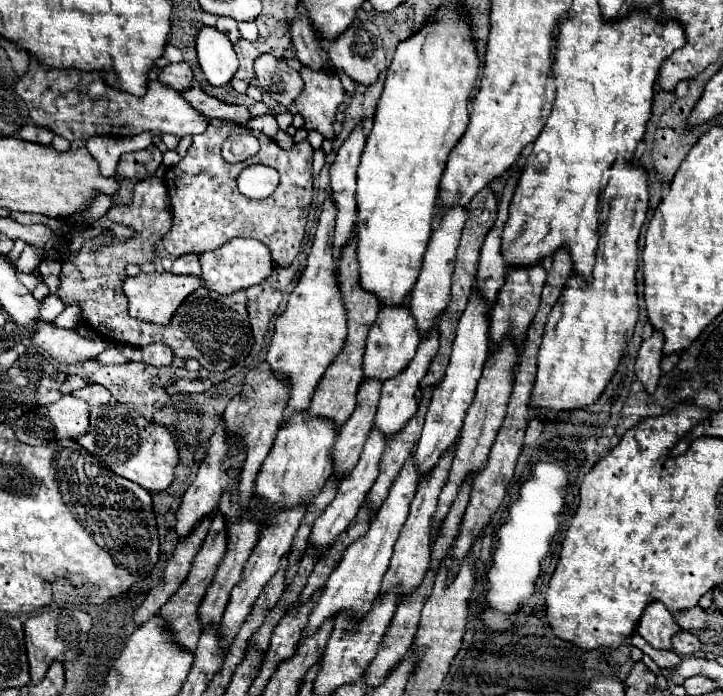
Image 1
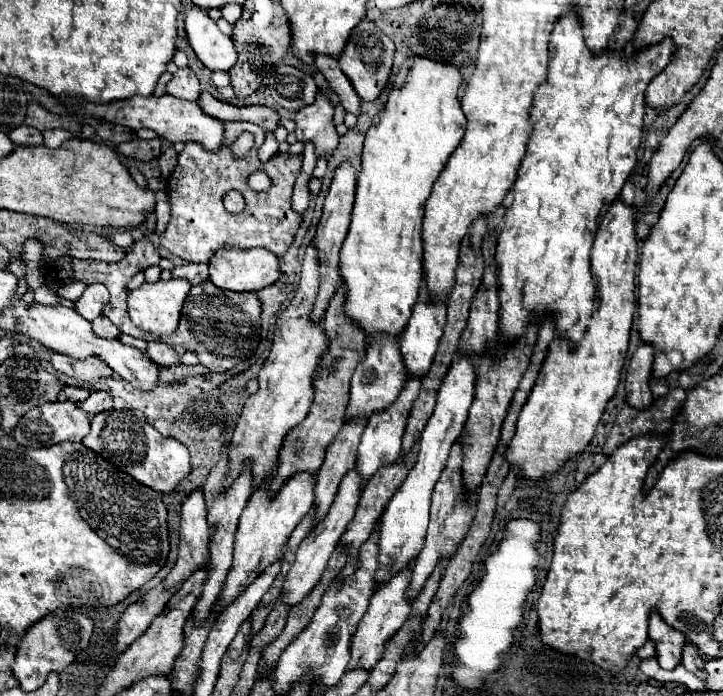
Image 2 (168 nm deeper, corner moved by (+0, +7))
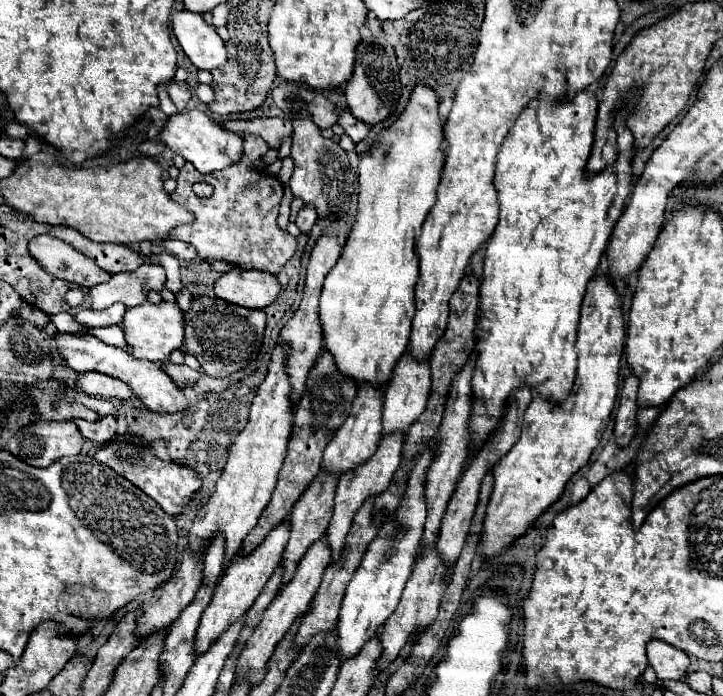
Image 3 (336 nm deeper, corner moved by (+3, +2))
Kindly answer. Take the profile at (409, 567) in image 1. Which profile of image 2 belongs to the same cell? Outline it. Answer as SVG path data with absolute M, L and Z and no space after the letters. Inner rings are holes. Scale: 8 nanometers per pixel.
M406 569L400 577L396 577L396 581L392 581L392 585L386 585L384 589L380 589L380 593L374 593L372 595L370 607L368 607L366 615L360 619L358 631L356 631L354 639L352 639L352 659L348 663L348 671L352 671L352 669L370 671L380 661L386 643L394 637L394 633L408 619L410 603L404 597L404 591L408 587L408 581L410 581L410 569Z

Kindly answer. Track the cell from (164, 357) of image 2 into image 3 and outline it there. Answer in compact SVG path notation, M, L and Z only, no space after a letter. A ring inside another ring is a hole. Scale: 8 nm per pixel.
M167 360L167 362L161 362L161 368L175 380L175 384L191 384L191 382L197 382L201 378L199 372L191 370L185 364L173 364Z

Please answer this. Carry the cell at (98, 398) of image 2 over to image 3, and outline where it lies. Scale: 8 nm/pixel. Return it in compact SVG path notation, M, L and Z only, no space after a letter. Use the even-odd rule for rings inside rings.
M111 414L99 416L99 420L95 420L95 422L87 422L87 420L81 420L81 418L75 418L73 422L77 424L79 432L97 446L109 442L117 434L117 420Z

